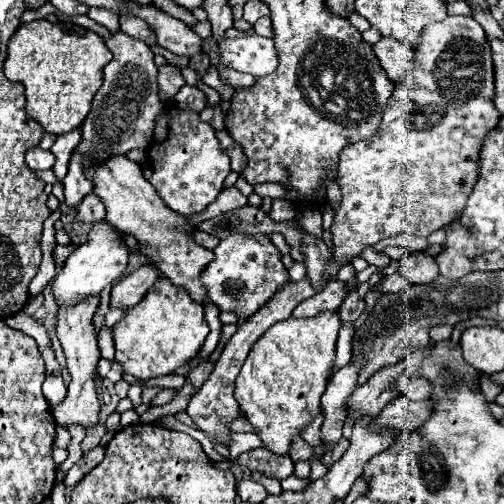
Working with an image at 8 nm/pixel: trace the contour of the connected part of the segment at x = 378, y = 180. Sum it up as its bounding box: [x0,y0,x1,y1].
[331,16,499,264]

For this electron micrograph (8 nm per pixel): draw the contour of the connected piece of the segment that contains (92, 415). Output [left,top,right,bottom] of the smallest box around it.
[53,296,101,430]

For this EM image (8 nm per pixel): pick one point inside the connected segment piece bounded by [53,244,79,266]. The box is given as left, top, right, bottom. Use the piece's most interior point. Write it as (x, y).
(60, 254)

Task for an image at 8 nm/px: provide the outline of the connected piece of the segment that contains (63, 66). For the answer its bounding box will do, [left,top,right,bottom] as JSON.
[5,20,111,134]

